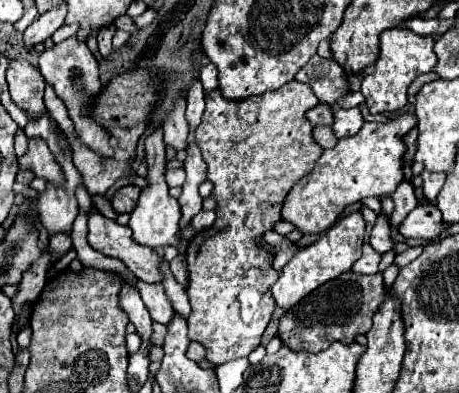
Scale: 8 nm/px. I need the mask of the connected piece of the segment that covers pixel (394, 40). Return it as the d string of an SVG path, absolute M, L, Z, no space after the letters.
M388 29L380 37L380 57L378 61L364 73L360 93L366 97L368 111L372 115L378 113L392 113L402 109L408 103L408 87L410 83L422 75L430 73L436 67L436 53L434 53L434 37L420 37L410 29Z

